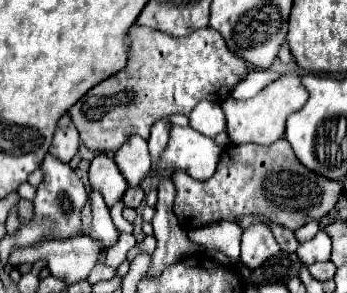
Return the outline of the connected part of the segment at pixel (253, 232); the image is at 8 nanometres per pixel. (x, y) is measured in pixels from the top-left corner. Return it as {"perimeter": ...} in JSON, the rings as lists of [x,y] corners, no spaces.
{"perimeter":[[[255,223],[243,231],[241,237],[241,261],[249,269],[257,269],[269,257],[279,253],[279,245],[265,223]]]}

